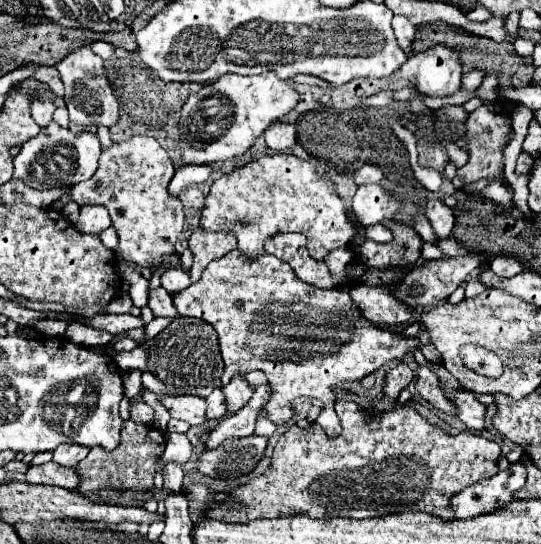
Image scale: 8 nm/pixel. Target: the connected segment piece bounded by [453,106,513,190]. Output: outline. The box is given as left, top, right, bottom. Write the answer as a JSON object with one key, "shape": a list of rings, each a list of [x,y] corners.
{"shape":[[[485,106],[477,108],[473,114],[469,114],[467,122],[465,122],[465,136],[471,140],[469,142],[469,160],[463,168],[457,170],[455,178],[453,178],[453,186],[459,190],[467,184],[473,184],[477,180],[495,180],[503,174],[503,148],[509,144],[513,134],[511,128],[511,116],[503,116],[503,114],[491,114],[489,110],[485,110]]]}

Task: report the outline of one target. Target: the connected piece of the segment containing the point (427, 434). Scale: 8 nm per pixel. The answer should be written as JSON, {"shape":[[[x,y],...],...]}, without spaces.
{"shape":[[[337,400],[335,412],[341,420],[343,434],[339,438],[327,438],[317,422],[311,428],[301,430],[291,426],[277,442],[267,472],[245,486],[231,490],[231,500],[209,510],[211,518],[225,522],[247,522],[255,518],[275,518],[281,514],[309,514],[311,518],[375,518],[383,514],[393,514],[401,510],[425,512],[437,516],[443,522],[457,520],[451,508],[451,498],[465,490],[467,486],[495,476],[497,458],[501,448],[497,442],[485,440],[483,436],[461,432],[457,436],[445,434],[441,428],[429,424],[411,406],[395,406],[377,414],[375,418],[365,418],[365,408],[357,402]]]}

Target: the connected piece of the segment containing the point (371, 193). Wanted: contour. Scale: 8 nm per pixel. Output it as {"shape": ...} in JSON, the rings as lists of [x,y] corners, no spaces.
{"shape":[[[363,184],[357,188],[357,194],[353,196],[353,214],[363,226],[393,220],[393,214],[399,208],[401,204],[393,200],[393,192],[389,192],[381,184]]]}

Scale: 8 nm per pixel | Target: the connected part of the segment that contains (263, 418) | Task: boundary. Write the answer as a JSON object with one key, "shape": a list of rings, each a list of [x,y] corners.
{"shape":[[[259,412],[255,434],[259,434],[259,436],[271,436],[275,430],[277,430],[277,426],[267,418],[267,414],[265,412]]]}

